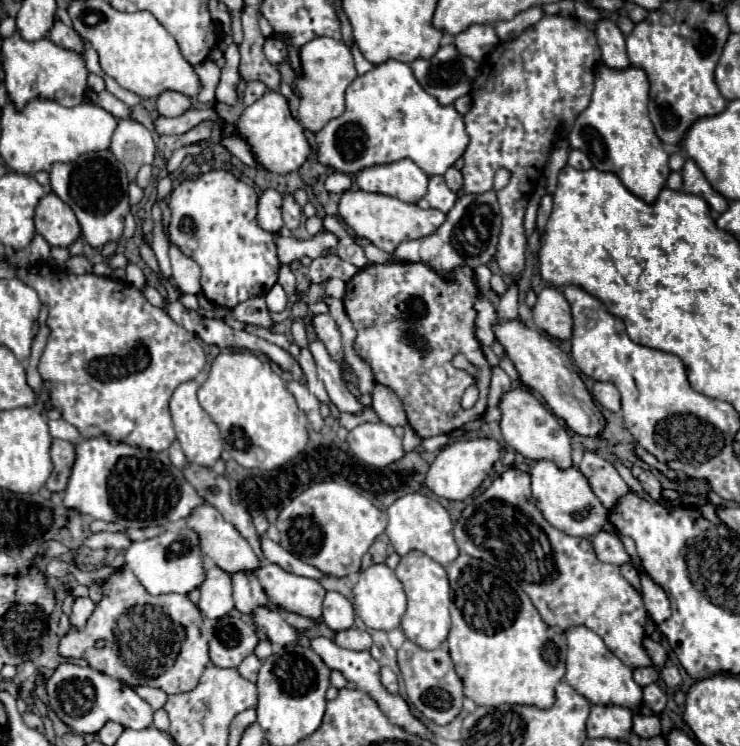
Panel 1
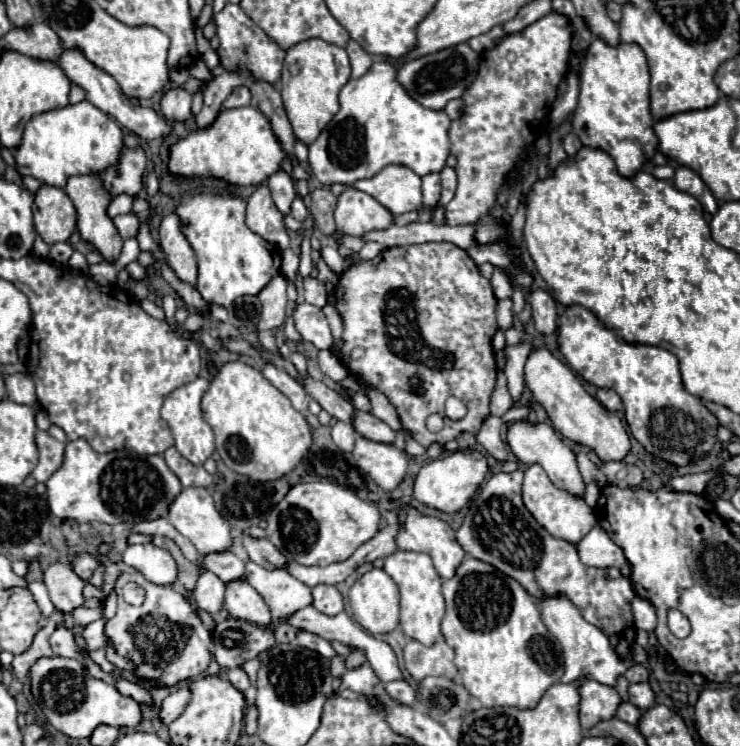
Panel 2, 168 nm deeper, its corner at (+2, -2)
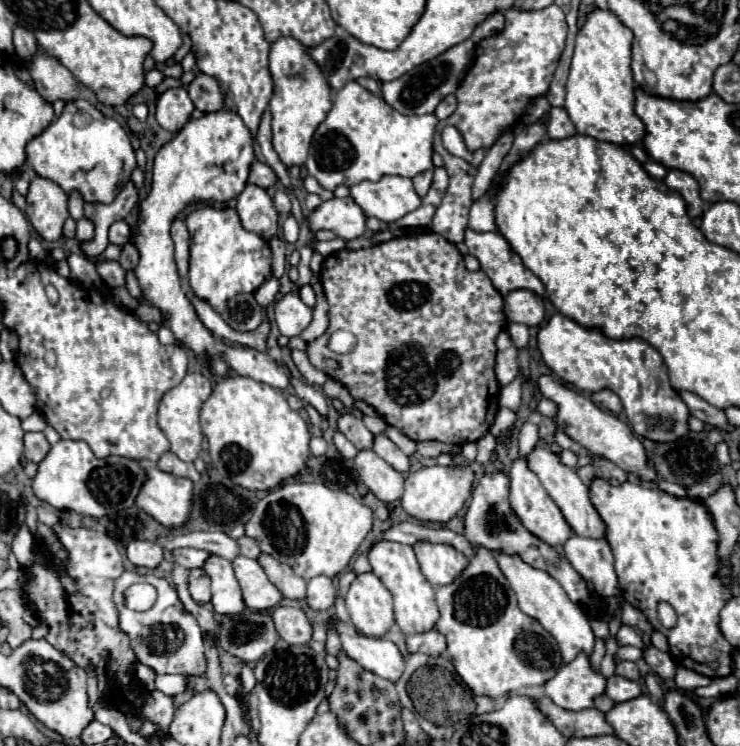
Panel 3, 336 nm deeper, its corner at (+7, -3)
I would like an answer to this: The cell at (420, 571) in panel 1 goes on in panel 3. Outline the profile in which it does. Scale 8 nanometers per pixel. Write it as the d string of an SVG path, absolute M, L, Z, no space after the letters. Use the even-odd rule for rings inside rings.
M379 540L375 542L367 552L369 564L373 568L373 574L385 584L385 588L393 594L393 610L395 610L395 622L405 634L417 634L427 632L435 628L435 622L439 618L439 610L435 604L435 590L427 582L427 578L421 574L415 552L411 546Z

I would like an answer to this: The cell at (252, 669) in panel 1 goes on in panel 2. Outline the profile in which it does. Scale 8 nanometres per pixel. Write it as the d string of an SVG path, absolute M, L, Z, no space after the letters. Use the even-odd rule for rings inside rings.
M232 669L230 673L228 673L228 681L236 687L236 689L240 689L240 691L246 691L248 687L250 687L250 677L246 675L246 671L244 669Z

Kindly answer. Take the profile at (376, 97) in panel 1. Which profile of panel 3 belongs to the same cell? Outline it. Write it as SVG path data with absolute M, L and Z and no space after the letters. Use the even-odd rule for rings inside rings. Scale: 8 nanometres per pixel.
M347 82L339 92L337 98L333 100L333 106L327 114L327 118L319 124L319 128L313 134L311 148L309 148L309 158L305 162L309 176L313 176L321 188L325 190L335 190L337 186L355 186L363 180L377 182L381 176L395 174L395 176L405 176L413 178L419 172L433 170L431 154L433 154L433 134L435 134L435 124L437 118L435 114L425 114L425 116L403 116L395 112L383 98L373 96L367 92L363 86L357 82Z

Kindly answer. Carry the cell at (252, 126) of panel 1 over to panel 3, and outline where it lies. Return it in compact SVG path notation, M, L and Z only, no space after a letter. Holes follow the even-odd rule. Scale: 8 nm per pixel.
M209 112L201 118L191 118L181 132L167 142L155 156L153 164L153 184L147 198L139 204L137 228L131 236L133 244L139 250L139 264L135 266L137 282L143 290L143 296L161 310L163 326L167 326L181 346L187 346L193 354L205 360L221 358L231 366L239 376L251 376L257 382L269 384L273 388L285 388L289 378L281 362L273 360L269 354L259 352L247 346L229 346L219 340L205 324L199 320L189 296L181 288L181 278L173 260L173 240L169 228L179 212L189 204L197 202L229 202L237 198L247 184L249 166L255 160L253 136L243 124L243 120L233 112Z

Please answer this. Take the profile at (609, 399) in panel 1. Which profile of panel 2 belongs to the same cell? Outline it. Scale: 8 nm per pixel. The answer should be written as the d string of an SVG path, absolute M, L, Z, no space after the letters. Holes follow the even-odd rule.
M598 389L598 393L596 393L596 399L606 407L606 409L610 409L610 411L622 411L622 399L618 397L618 393L616 391L612 391L612 389Z

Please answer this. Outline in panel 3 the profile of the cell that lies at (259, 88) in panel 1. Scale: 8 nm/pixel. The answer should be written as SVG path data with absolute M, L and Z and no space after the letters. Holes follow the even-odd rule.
M195 72L193 82L187 86L189 96L197 110L201 112L215 112L223 108L223 94L219 90L219 84L215 78L209 78L207 74ZM209 106L209 110L207 110Z

